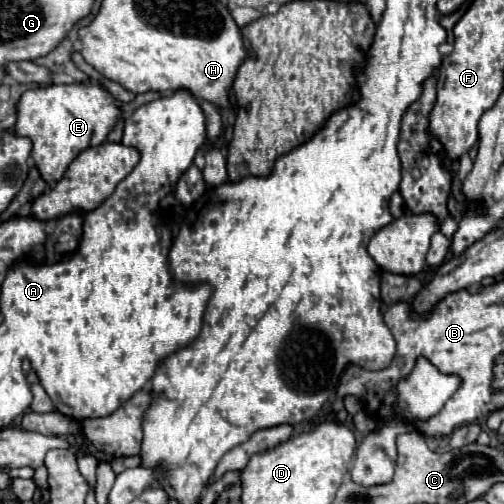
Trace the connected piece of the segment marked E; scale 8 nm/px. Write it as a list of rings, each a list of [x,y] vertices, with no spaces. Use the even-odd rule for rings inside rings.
[[[99,83],[49,85],[23,93],[17,109],[15,133],[33,141],[37,169],[41,177],[53,185],[63,177],[79,153],[101,145],[119,119],[121,107],[117,107],[117,99]]]

